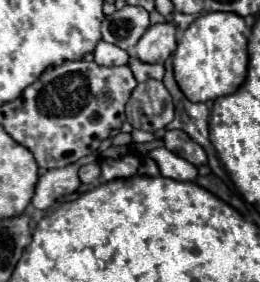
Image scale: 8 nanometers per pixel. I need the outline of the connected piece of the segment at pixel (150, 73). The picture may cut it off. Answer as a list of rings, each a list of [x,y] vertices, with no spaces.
[[[130,57],[130,69],[136,77],[136,81],[146,81],[146,79],[162,79],[164,77],[164,65],[150,65],[142,63],[136,57]]]

